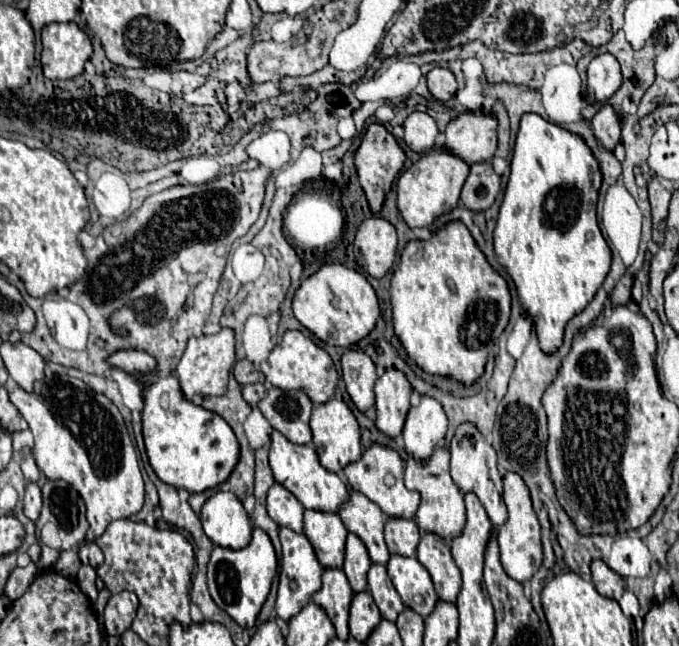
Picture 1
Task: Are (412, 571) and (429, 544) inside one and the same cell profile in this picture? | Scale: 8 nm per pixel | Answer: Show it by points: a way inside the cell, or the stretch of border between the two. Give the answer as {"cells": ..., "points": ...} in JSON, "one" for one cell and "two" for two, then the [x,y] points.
{"cells":"two","points":[[416,556],[416,559],[430,574],[439,600]]}

